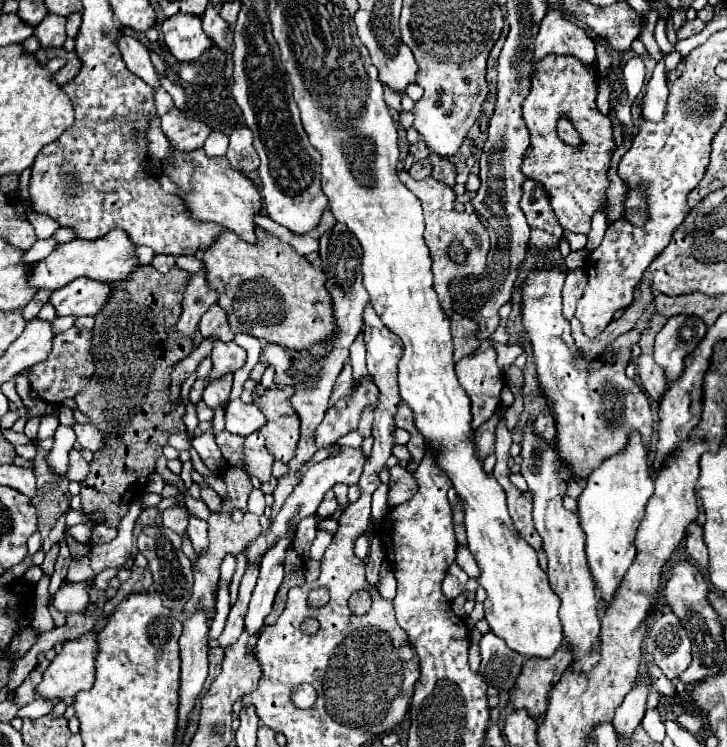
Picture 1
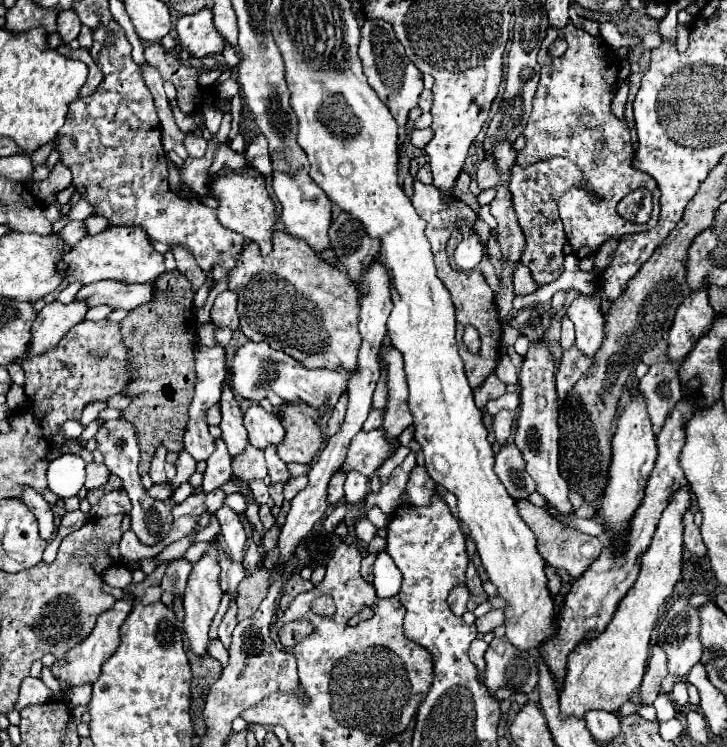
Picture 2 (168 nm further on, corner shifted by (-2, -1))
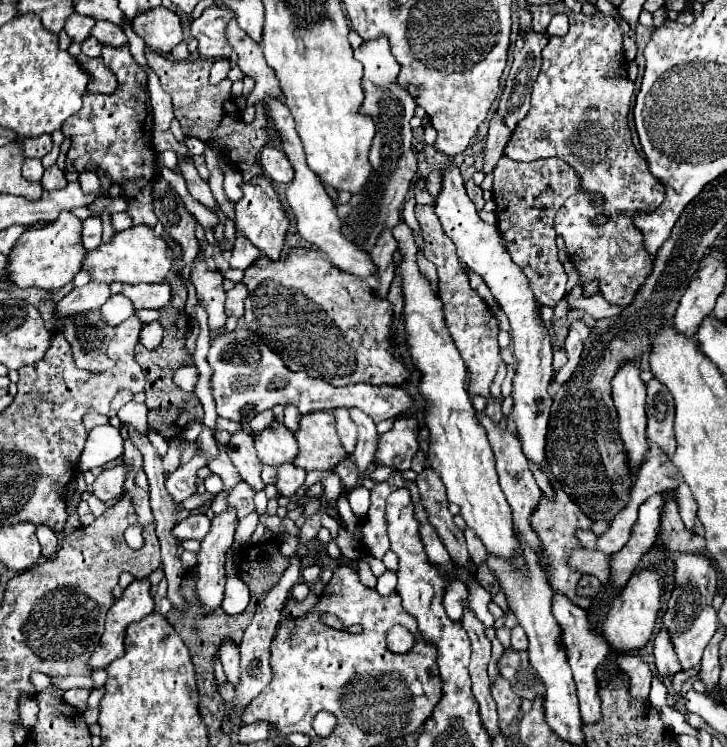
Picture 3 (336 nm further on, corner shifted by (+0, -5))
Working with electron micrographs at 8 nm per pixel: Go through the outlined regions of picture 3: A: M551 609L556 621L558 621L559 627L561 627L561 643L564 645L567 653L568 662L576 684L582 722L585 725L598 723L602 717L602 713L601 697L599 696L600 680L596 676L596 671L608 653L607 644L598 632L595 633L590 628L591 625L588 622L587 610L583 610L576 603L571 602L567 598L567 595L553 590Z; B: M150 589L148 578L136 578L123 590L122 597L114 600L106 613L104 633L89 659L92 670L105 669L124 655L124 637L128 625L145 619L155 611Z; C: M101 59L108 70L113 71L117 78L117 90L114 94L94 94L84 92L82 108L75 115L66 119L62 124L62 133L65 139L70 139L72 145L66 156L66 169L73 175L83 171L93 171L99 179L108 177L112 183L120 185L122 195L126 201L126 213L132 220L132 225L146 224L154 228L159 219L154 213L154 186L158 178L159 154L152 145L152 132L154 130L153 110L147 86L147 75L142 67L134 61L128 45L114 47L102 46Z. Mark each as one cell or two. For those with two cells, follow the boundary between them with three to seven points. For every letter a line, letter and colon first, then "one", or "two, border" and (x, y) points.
A: one
B: one
C: one

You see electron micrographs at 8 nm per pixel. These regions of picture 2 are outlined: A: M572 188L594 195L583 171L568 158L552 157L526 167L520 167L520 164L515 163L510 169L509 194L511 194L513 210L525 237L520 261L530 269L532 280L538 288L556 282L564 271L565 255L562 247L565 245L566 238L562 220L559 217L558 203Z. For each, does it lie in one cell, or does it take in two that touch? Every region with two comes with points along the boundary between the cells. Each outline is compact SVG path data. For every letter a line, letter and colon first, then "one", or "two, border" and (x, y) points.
A: one

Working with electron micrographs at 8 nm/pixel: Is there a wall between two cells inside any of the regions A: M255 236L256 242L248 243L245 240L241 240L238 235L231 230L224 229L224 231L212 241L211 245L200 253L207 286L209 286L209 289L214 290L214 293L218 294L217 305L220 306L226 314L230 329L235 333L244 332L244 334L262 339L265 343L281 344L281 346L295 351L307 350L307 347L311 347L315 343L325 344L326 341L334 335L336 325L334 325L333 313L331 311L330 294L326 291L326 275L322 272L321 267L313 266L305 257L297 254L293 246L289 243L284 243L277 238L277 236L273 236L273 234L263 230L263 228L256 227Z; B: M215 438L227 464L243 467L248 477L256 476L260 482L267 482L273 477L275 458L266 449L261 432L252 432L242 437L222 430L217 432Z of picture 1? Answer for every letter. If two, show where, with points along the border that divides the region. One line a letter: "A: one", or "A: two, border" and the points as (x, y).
A: one
B: two, border (244, 437), (242, 443), (243, 466)

